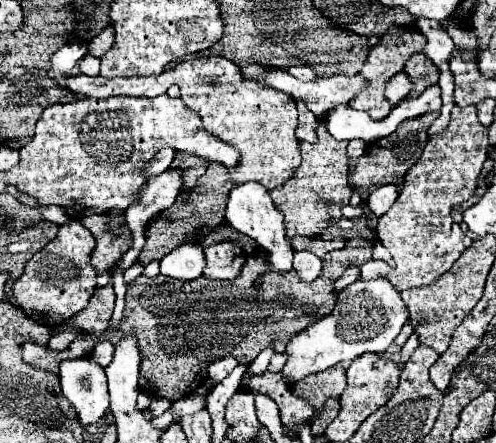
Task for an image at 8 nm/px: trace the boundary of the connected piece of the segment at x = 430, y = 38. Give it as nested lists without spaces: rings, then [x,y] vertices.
[[[419,20],[417,26],[427,36],[427,44],[425,44],[423,52],[427,54],[427,58],[431,58],[439,66],[441,62],[445,62],[451,56],[451,52],[455,48],[451,36],[447,34],[447,30],[441,30],[441,22]]]

